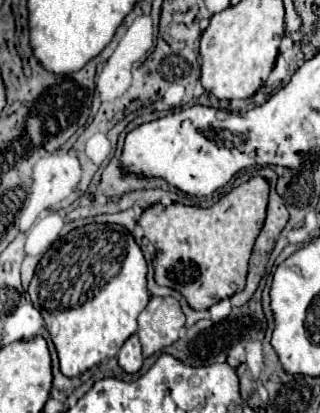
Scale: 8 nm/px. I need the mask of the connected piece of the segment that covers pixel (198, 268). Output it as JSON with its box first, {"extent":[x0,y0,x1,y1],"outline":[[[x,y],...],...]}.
{"extent":[138,177,270,309],"outline":[[[252,177],[210,209],[178,203],[148,207],[140,215],[138,225],[156,247],[154,281],[182,293],[192,309],[208,309],[216,301],[244,289],[248,259],[266,219],[268,191],[270,187],[264,177]]]}

